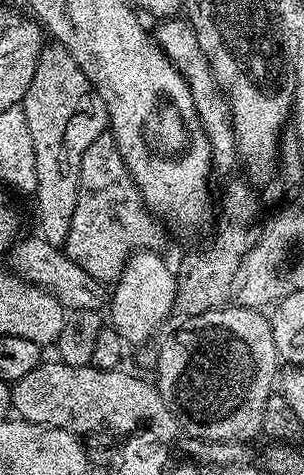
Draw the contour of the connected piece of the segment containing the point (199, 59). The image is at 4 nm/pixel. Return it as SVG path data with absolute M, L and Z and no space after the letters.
M171 16L159 21L156 41L168 60L182 75L186 77L188 88L192 92L192 100L202 121L202 127L210 140L210 152L215 167L235 165L238 146L234 143L234 126L230 123L230 103L218 81L214 78L212 68L200 50L200 40L196 40L196 32L189 21L182 16Z

